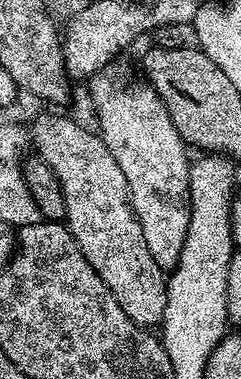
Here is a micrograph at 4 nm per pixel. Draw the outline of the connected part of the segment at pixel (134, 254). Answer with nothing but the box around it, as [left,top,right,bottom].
[30,117,168,327]

